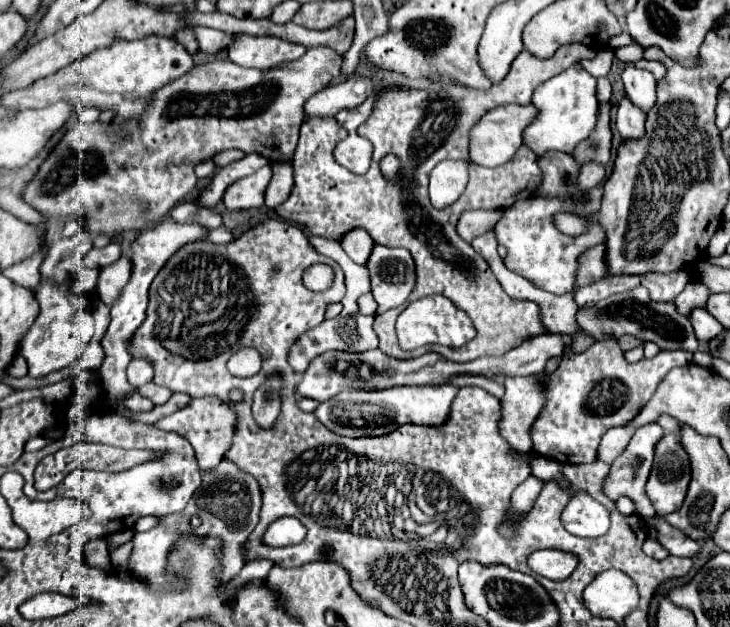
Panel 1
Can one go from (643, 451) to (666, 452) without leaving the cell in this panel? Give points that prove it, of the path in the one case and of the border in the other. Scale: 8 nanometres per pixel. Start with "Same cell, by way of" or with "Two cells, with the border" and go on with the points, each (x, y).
Two cells, with the border (656, 514), (655, 508), (646, 492), (646, 484), (654, 463), (657, 443), (664, 437), (664, 434)

